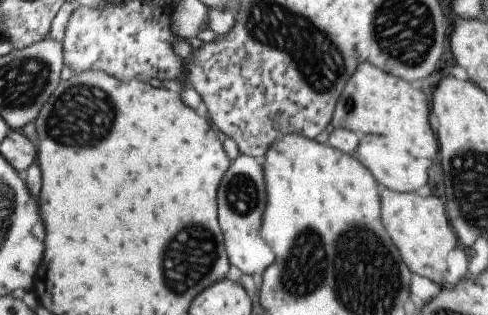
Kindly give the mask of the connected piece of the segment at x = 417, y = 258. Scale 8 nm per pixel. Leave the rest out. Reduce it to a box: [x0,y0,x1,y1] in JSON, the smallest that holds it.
[380,188,457,283]

